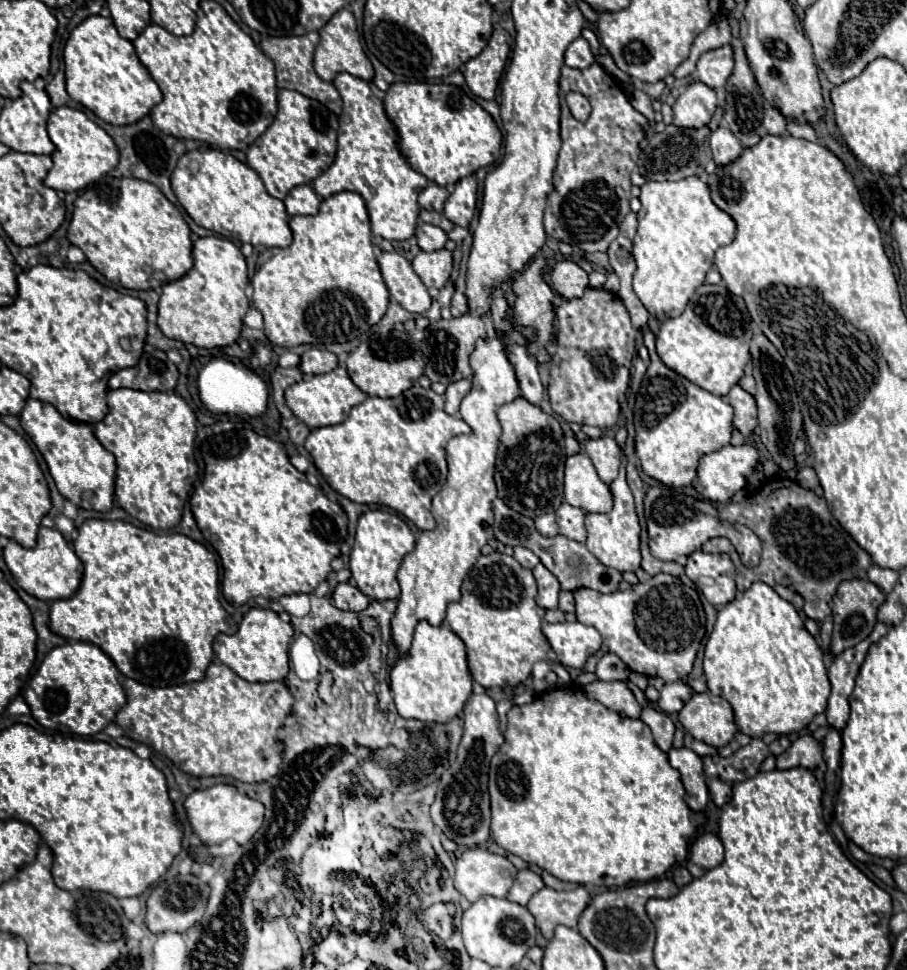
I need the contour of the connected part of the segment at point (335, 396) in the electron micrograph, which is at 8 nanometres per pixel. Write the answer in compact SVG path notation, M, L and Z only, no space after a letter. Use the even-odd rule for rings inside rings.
M336 367L330 373L312 375L308 379L302 379L300 383L294 383L292 387L286 389L284 397L286 397L286 403L292 409L292 413L302 423L306 423L310 429L316 429L316 427L342 423L348 417L350 409L360 405L362 401L366 401L368 395L354 385L354 381L350 379L350 375L348 375L348 371L344 367Z

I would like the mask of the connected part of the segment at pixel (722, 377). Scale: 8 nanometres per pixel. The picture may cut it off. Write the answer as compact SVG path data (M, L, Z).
M704 283L696 289L682 315L662 323L656 339L656 351L664 365L688 381L712 395L726 395L744 375L744 367L750 361L750 339L752 327L744 301L736 299L724 285Z

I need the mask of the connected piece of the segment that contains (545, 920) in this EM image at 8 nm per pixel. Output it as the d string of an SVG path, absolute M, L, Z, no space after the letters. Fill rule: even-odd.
M542 887L530 901L528 911L536 919L536 927L542 931L546 939L554 937L554 929L558 925L576 927L582 911L590 903L592 895L586 887L576 887L570 891L556 891L550 887Z

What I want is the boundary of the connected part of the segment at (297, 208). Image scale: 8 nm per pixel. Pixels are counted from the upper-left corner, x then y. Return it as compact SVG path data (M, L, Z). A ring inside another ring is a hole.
M298 185L294 187L288 197L284 199L288 215L314 215L320 209L320 197L310 185Z

